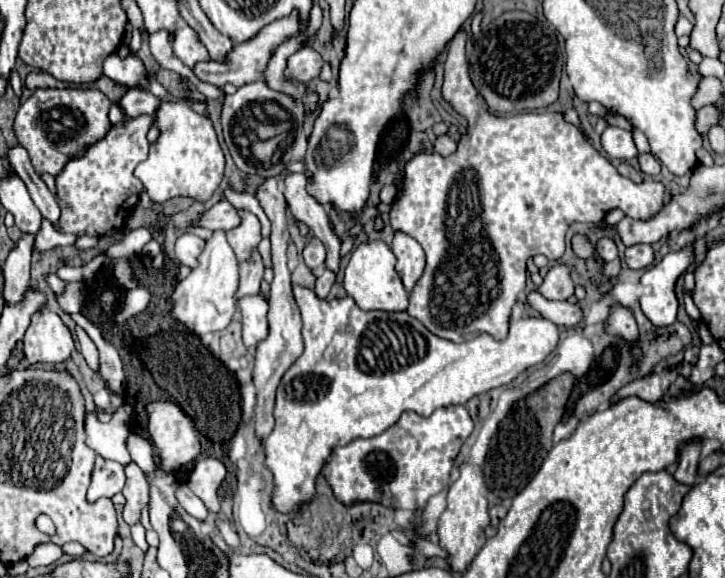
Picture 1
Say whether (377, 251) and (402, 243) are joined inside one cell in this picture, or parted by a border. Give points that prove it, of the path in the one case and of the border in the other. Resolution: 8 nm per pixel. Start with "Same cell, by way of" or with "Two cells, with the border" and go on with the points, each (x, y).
Two cells, with the border (390, 246), (393, 254), (397, 257), (397, 274), (399, 274), (405, 288), (410, 293)

